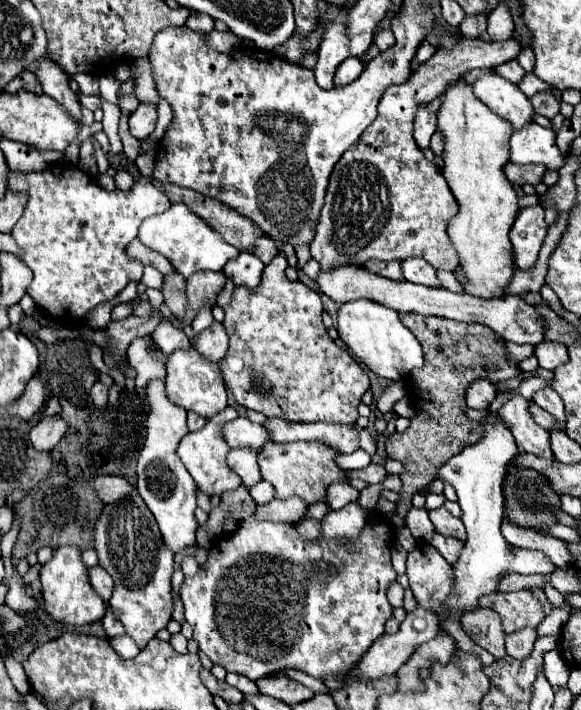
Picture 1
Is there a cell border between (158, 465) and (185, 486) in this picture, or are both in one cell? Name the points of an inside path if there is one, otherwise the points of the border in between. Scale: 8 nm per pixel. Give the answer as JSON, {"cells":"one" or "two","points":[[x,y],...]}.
{"cells":"one","points":[[167,460]]}

